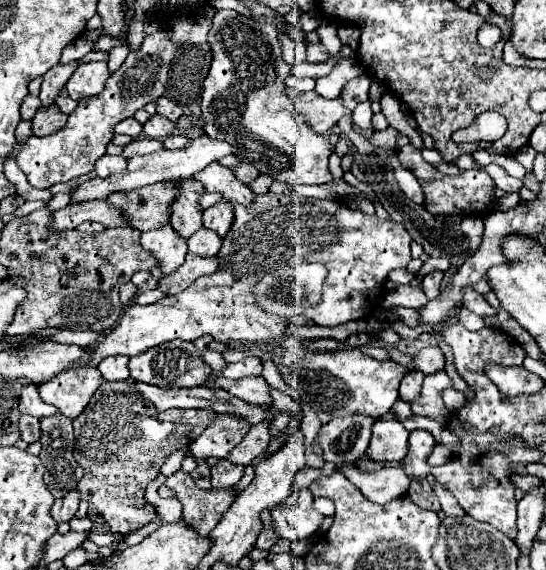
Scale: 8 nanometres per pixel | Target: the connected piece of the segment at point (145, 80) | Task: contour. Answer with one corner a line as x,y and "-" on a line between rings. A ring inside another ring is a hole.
164,23
162,29
158,29
154,35
144,37
140,49
128,53
126,61
116,73
112,73
112,77
106,81
106,87
100,95
78,101
78,107
68,115
66,125
58,133
46,137
32,135
24,143
24,147
16,157
16,163
32,187
48,189
56,183
70,181
90,173
94,169
94,163
102,155
106,155
106,147
114,139
116,123
132,117
146,103
162,97
170,75
170,65
178,49
178,45
168,39
168,29
170,23
168,25

